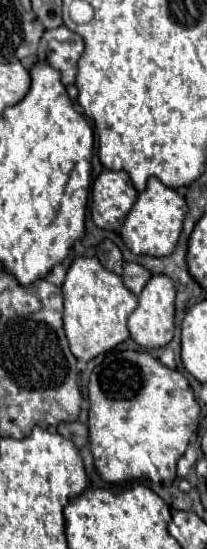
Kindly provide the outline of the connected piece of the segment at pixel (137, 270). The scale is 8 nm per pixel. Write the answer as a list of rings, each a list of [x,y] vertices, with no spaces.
[[[126,263],[126,265],[124,265],[122,281],[124,281],[124,285],[126,285],[134,295],[140,295],[142,287],[146,285],[148,279],[150,279],[150,271],[144,269],[142,265],[138,265],[138,263]]]

